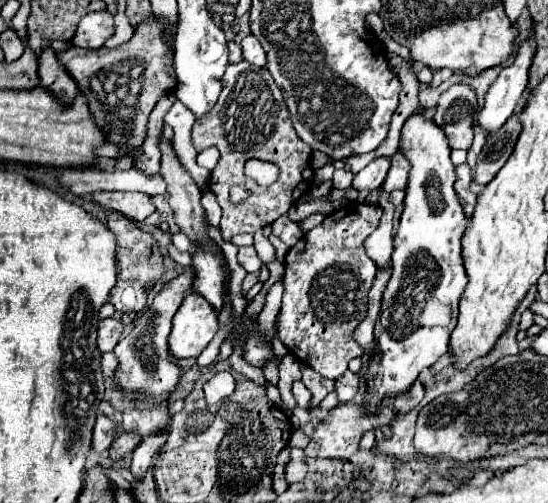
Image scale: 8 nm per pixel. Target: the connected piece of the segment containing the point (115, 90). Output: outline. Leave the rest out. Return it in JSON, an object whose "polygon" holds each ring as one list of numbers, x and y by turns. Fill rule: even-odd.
{"polygon":[[150,16,142,26,136,28,134,36,116,46,116,48,100,48,100,50,86,50,72,46,66,52,58,52,58,60,66,66,66,70,78,82,78,88,88,96,90,108,98,126,106,132,110,142,120,144,126,142,128,150,124,154,132,154,138,144,144,142,146,136,146,122,156,106,156,102,176,88,176,74,174,74,174,52,172,42,178,28,178,22,172,26,172,38,166,40,164,30,168,22]]}

